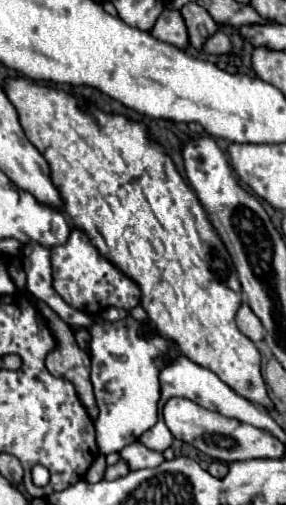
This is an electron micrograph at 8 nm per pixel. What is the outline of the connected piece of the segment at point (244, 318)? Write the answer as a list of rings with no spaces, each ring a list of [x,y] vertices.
[[[246,302],[240,306],[236,314],[236,322],[240,332],[248,336],[252,342],[260,342],[264,338],[264,326],[260,326],[260,320],[256,318],[256,314],[252,314],[252,310],[248,310]]]

